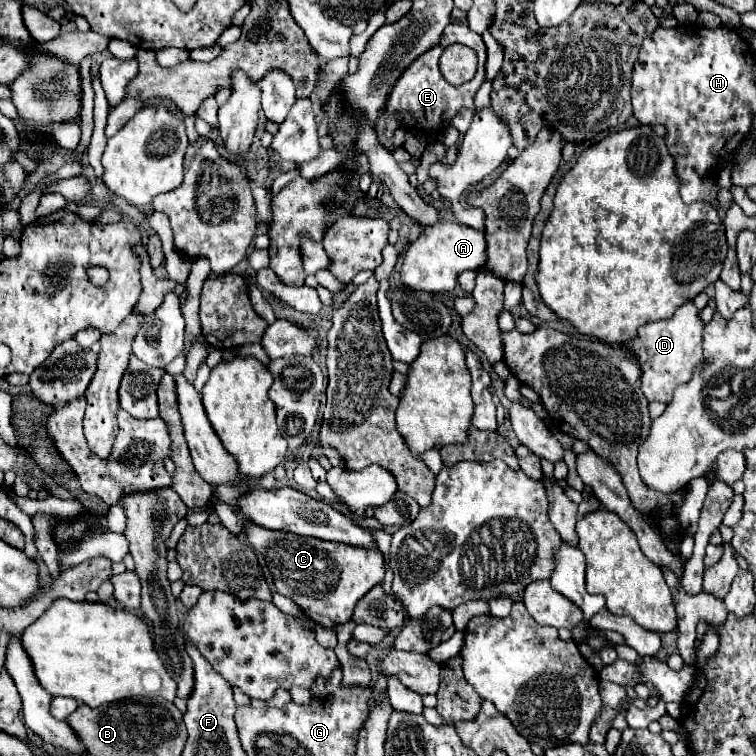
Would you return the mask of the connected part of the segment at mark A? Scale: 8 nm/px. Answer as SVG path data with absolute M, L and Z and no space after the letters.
M436 221L422 229L420 237L408 247L404 263L400 269L402 283L412 289L422 289L428 293L452 291L458 283L458 275L466 269L480 269L486 263L486 239L484 233L460 225L456 221Z

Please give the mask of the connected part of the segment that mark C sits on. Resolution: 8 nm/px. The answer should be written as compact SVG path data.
M246 523L246 533L252 547L264 555L274 577L276 591L290 597L310 621L322 627L334 629L348 623L358 599L364 597L374 585L382 583L386 573L384 555L378 547L366 549L292 533L264 531L262 527L252 527L252 523Z

